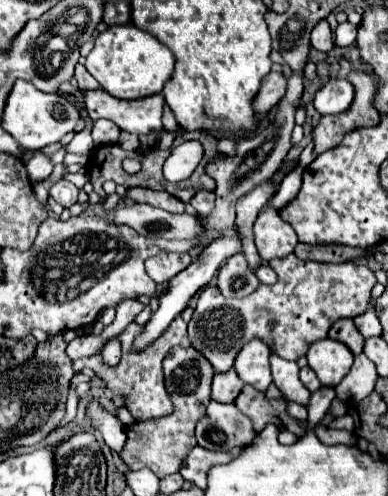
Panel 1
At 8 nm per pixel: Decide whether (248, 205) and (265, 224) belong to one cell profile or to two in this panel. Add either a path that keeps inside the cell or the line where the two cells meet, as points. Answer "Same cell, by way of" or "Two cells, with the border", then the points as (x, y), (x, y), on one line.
Two cells, with the border (261, 260), (260, 254), (258, 253), (253, 238), (253, 224), (257, 219), (257, 214), (259, 214), (259, 212), (262, 211), (264, 207), (267, 206)

